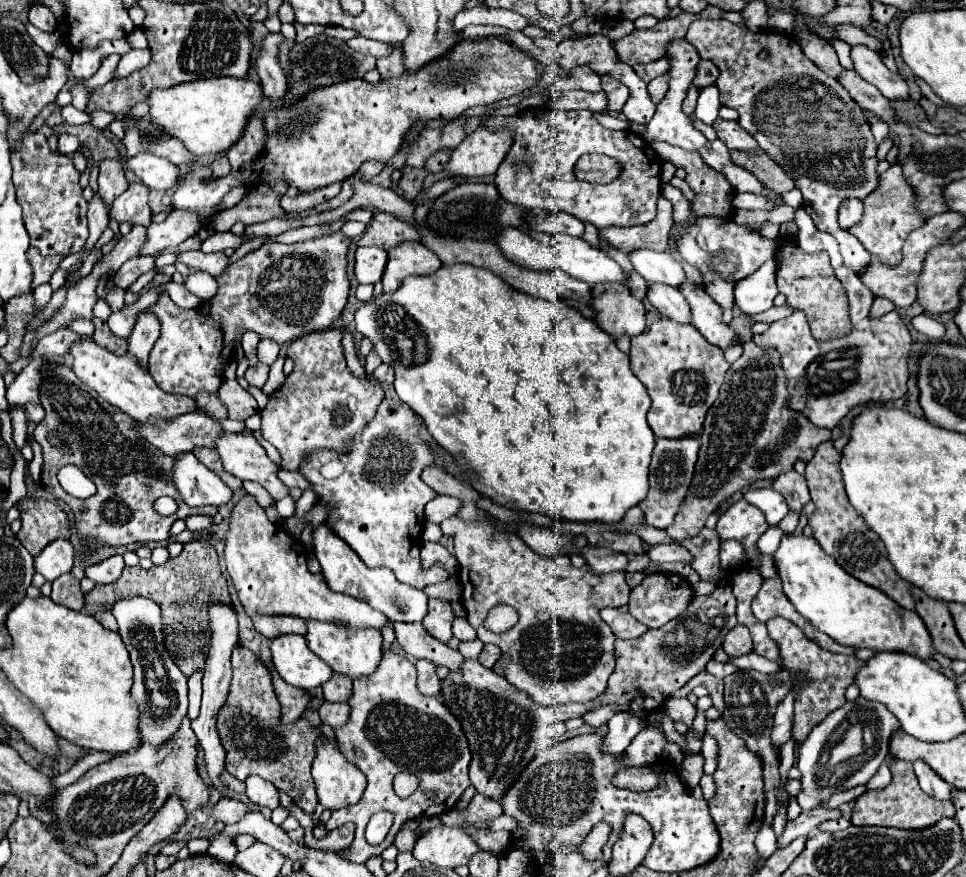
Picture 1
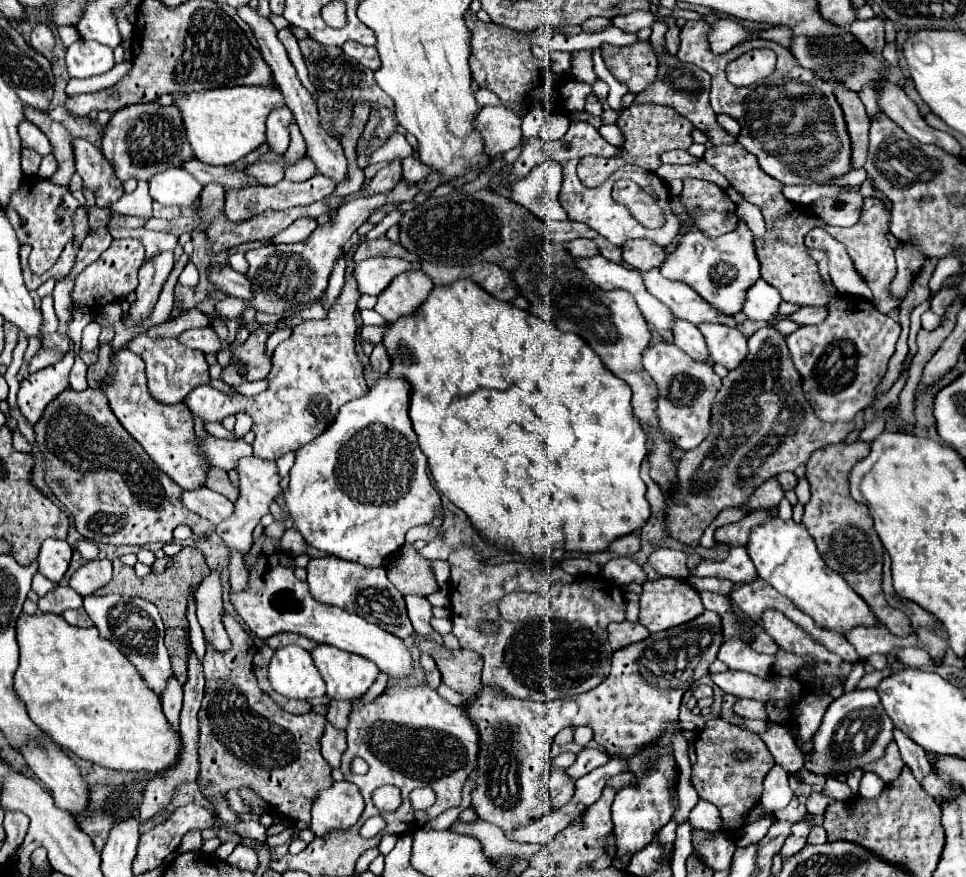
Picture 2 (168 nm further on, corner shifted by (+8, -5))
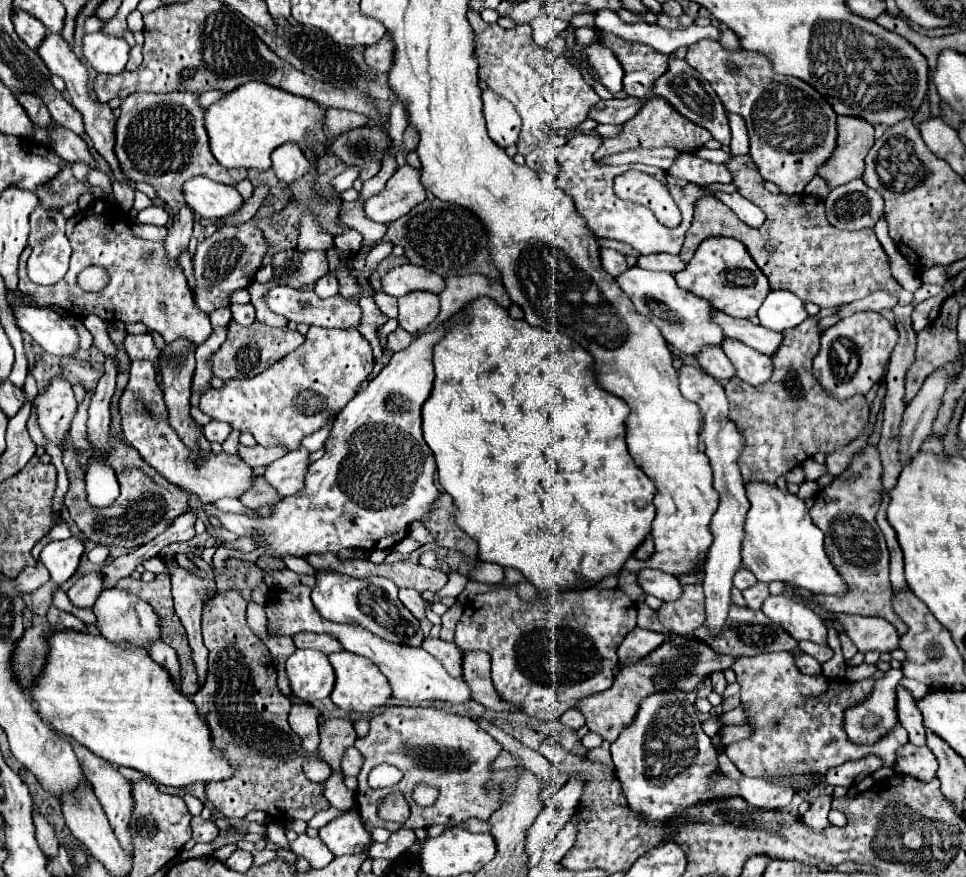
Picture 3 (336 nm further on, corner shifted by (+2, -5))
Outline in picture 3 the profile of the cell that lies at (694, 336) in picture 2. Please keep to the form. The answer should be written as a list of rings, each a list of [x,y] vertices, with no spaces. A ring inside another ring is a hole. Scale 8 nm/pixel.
[[[706,347],[698,353],[696,361],[700,363],[700,367],[712,375],[718,381],[724,379],[732,379],[734,377],[734,365],[730,363],[730,359],[722,353],[722,349],[714,349],[714,347]]]

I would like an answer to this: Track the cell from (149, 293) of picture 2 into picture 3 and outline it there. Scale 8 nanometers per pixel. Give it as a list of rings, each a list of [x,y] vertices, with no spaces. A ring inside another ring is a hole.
[[[134,93],[122,101],[120,109],[122,115],[116,123],[116,157],[130,181],[150,183],[158,191],[158,197],[178,213],[172,227],[168,227],[168,237],[164,239],[170,259],[178,259],[180,251],[188,247],[194,223],[194,209],[190,209],[182,197],[184,181],[196,175],[204,175],[212,181],[234,187],[242,179],[246,179],[248,171],[226,169],[210,153],[210,139],[204,127],[204,107],[200,107],[194,93]]]

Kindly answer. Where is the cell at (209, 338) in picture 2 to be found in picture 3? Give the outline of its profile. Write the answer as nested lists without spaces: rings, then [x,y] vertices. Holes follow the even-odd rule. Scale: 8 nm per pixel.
[[[110,201],[94,203],[92,207],[78,211],[68,219],[68,241],[72,245],[72,261],[66,277],[56,285],[34,285],[26,275],[26,261],[32,253],[26,247],[20,255],[20,285],[18,291],[24,297],[30,297],[36,305],[56,305],[66,309],[76,317],[98,315],[102,321],[122,321],[122,323],[144,323],[146,327],[158,331],[166,341],[174,341],[178,337],[186,337],[192,343],[202,343],[210,333],[210,319],[198,311],[192,301],[192,293],[188,289],[186,275],[182,267],[174,261],[168,263],[166,249],[162,243],[140,239],[130,229],[130,219],[124,211]],[[152,255],[152,259],[150,259]],[[98,265],[108,269],[110,283],[100,293],[88,293],[78,287],[76,277],[84,267]]]

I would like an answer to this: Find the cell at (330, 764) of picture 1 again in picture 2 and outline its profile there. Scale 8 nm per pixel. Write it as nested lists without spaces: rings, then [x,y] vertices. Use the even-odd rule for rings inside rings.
[[[334,781],[328,789],[322,789],[312,805],[310,829],[322,837],[330,829],[348,829],[356,823],[364,811],[364,801],[356,785],[348,781]]]

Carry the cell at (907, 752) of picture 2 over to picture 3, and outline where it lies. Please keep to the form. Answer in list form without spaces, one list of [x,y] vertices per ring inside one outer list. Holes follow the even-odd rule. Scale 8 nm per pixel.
[[[898,685],[898,719],[904,725],[904,729],[908,731],[908,739],[914,745],[924,745],[926,743],[926,733],[924,733],[924,725],[922,725],[922,713],[918,713],[918,705],[914,701],[914,697],[910,695],[910,691],[902,685]]]

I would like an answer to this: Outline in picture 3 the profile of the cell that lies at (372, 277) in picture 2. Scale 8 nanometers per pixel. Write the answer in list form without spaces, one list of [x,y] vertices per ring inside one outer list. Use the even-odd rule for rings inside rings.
[[[408,263],[386,273],[382,279],[382,287],[384,293],[392,297],[402,297],[412,291],[428,291],[438,295],[444,289],[444,279],[436,273],[430,273],[428,269]]]

